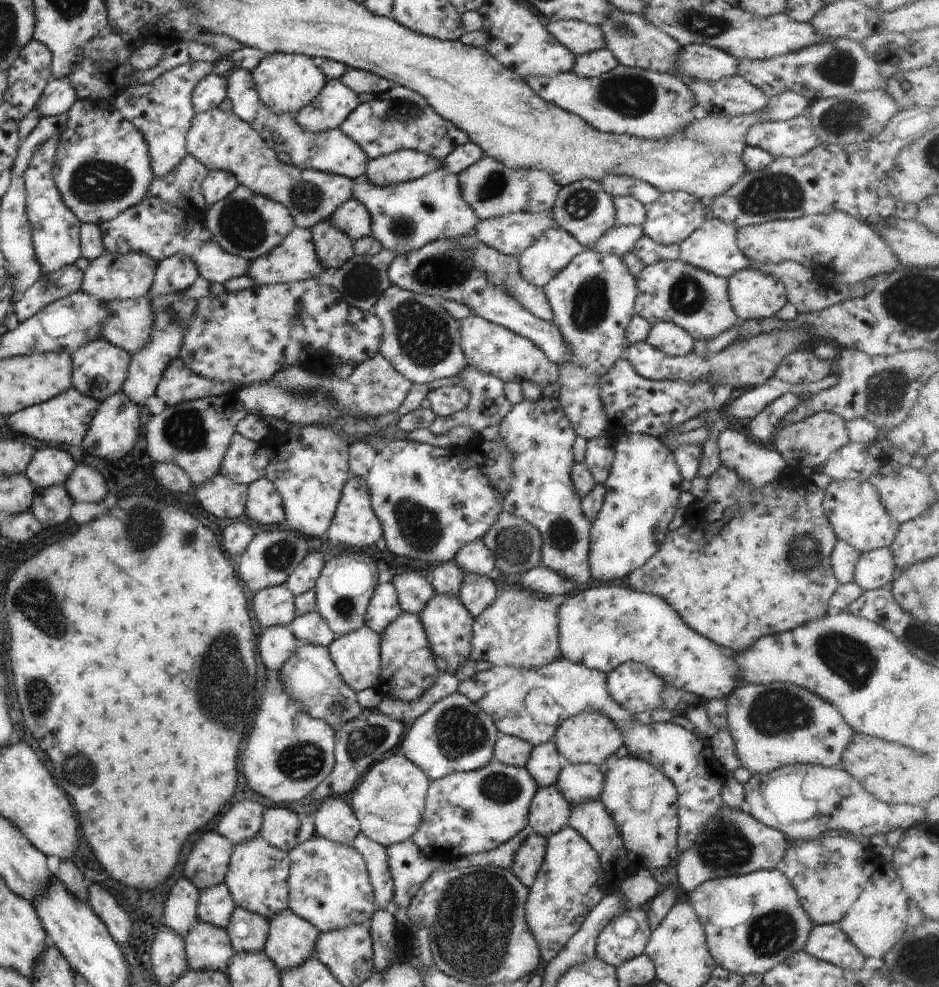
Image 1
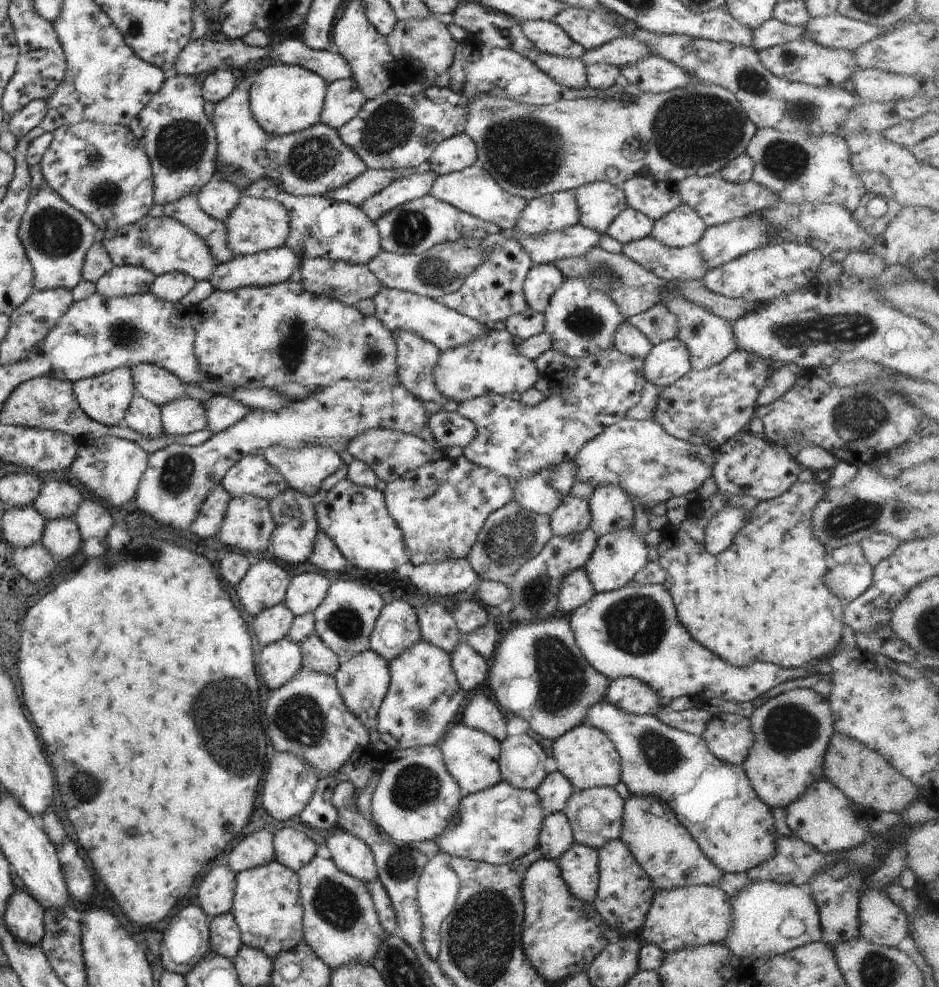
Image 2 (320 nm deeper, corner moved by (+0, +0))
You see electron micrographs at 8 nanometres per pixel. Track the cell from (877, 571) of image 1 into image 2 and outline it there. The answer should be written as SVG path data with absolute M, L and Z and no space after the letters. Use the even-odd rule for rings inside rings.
M866 563L836 565L825 574L825 585L839 599L851 601L869 588L872 572Z

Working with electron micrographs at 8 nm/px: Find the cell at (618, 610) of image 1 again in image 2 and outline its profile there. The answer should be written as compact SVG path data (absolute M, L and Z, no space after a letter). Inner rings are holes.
M630 582L615 591L593 593L588 602L573 610L568 626L586 664L608 682L622 677L637 678L646 683L655 692L655 696L669 698L670 701L682 697L696 703L709 702L714 698L736 703L751 702L781 682L813 675L813 668L809 664L805 668L799 667L795 670L783 670L773 664L761 662L755 662L747 668L725 664L721 658L717 658L715 654L705 650L697 640L693 640L677 619L669 594L660 585L640 586Z

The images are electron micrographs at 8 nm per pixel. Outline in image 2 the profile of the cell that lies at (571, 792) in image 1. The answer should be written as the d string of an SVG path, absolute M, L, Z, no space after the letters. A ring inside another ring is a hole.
M593 787L575 791L566 804L563 804L560 812L568 821L573 841L597 851L605 842L619 839L623 802L625 799L621 799L612 787ZM583 806L589 806L601 814L603 824L599 832L589 834L589 832L583 832L577 825L577 810Z

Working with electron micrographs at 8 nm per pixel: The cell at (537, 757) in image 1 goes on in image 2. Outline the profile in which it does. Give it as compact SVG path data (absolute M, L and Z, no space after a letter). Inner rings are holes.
M556 771L546 774L534 792L539 800L541 810L545 814L560 812L563 804L566 804L575 791L565 776Z

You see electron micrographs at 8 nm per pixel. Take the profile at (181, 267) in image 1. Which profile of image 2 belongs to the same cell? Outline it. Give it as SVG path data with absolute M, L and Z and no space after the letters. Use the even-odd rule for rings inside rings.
M169 272L160 276L155 276L153 282L148 287L148 293L155 296L157 300L165 300L165 302L174 303L196 284L196 281L185 274L179 272Z

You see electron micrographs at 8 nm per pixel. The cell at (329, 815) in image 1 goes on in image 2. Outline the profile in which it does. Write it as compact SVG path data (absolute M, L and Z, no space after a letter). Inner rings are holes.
M345 831L330 834L326 840L330 859L341 872L363 881L375 881L376 868L369 847L357 837Z

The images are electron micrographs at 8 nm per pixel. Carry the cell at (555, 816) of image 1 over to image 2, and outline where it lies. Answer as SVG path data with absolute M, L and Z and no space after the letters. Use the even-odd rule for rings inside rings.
M561 812L545 813L536 843L542 858L556 860L573 842L565 816Z

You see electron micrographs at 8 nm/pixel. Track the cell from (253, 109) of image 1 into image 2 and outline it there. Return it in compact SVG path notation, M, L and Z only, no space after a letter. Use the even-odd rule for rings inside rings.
M250 79L239 82L233 92L213 108L212 123L216 134L216 166L227 172L241 172L251 183L263 178L277 186L277 190L295 196L321 197L335 188L345 186L365 172L366 167L349 146L339 139L337 132L318 123L300 132L273 136L259 128L249 111Z

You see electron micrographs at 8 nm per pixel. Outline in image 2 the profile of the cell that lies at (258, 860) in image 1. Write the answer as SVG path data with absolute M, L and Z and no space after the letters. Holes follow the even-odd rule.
M273 860L261 867L241 871L235 878L230 913L243 945L274 959L280 952L304 942L298 876L292 870Z

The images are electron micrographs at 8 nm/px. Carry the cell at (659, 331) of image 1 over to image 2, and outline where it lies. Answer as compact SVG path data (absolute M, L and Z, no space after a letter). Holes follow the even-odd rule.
M673 338L652 346L642 370L645 380L661 390L690 372L690 368L685 346Z

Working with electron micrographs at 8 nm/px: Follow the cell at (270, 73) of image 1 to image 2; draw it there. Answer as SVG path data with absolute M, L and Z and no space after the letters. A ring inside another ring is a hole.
M293 65L267 66L250 80L249 111L264 132L284 136L319 123L327 83L313 72Z

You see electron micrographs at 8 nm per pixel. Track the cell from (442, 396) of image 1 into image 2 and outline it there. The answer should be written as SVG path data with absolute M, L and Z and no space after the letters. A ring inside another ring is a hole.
M613 347L583 360L567 359L561 352L550 349L535 360L535 364L539 376L546 378L549 386L547 398L540 404L529 407L511 400L507 395L481 394L473 400L457 402L455 410L461 417L471 420L477 430L472 443L462 448L462 456L477 466L497 472L512 484L517 480L523 480L531 472L539 472L541 468L549 468L559 462L571 462L587 442L601 435L605 428L624 419L629 408L633 408L639 401L646 382L642 370L644 360L623 356Z

